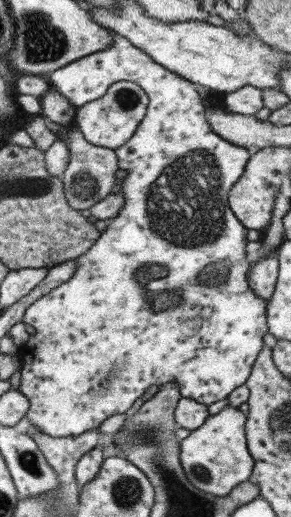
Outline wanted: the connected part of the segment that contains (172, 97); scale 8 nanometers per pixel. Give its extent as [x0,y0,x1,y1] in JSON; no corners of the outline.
[16,31,268,437]

